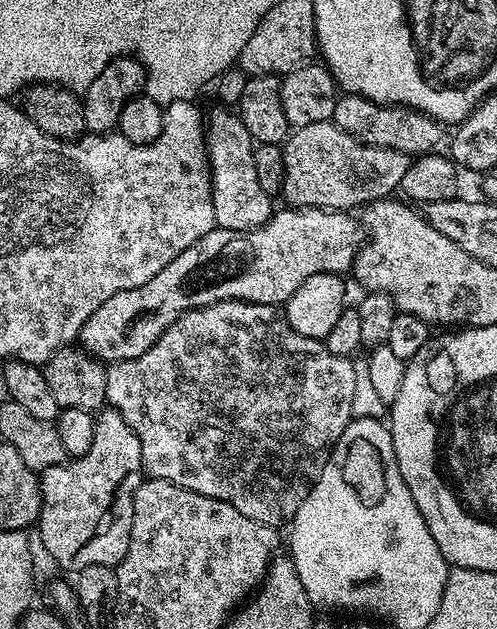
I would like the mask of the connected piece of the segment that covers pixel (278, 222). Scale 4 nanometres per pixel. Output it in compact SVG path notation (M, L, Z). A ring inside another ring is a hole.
M297 207L295 209L277 210L271 219L267 219L260 227L249 231L235 231L217 227L215 231L206 233L186 253L174 257L162 273L150 277L146 285L138 289L126 289L122 293L114 293L106 305L98 305L97 311L90 316L90 321L82 325L79 346L95 359L105 364L120 363L123 359L137 359L170 329L172 322L182 317L187 311L193 311L206 305L214 305L231 299L245 299L248 303L271 303L283 305L288 302L294 289L306 281L306 277L314 277L316 273L334 273L343 276L351 272L352 262L362 246L362 227L356 223L347 211L324 211L320 207Z

